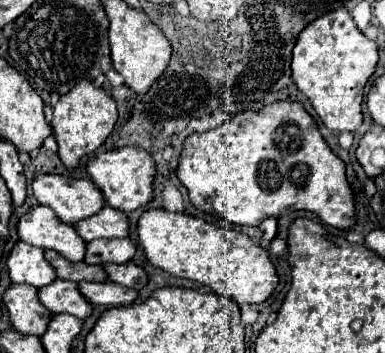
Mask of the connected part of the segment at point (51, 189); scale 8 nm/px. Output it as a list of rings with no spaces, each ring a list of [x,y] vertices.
[[[43,173],[33,179],[31,187],[37,203],[51,207],[69,225],[91,217],[105,205],[101,191],[89,179]]]

